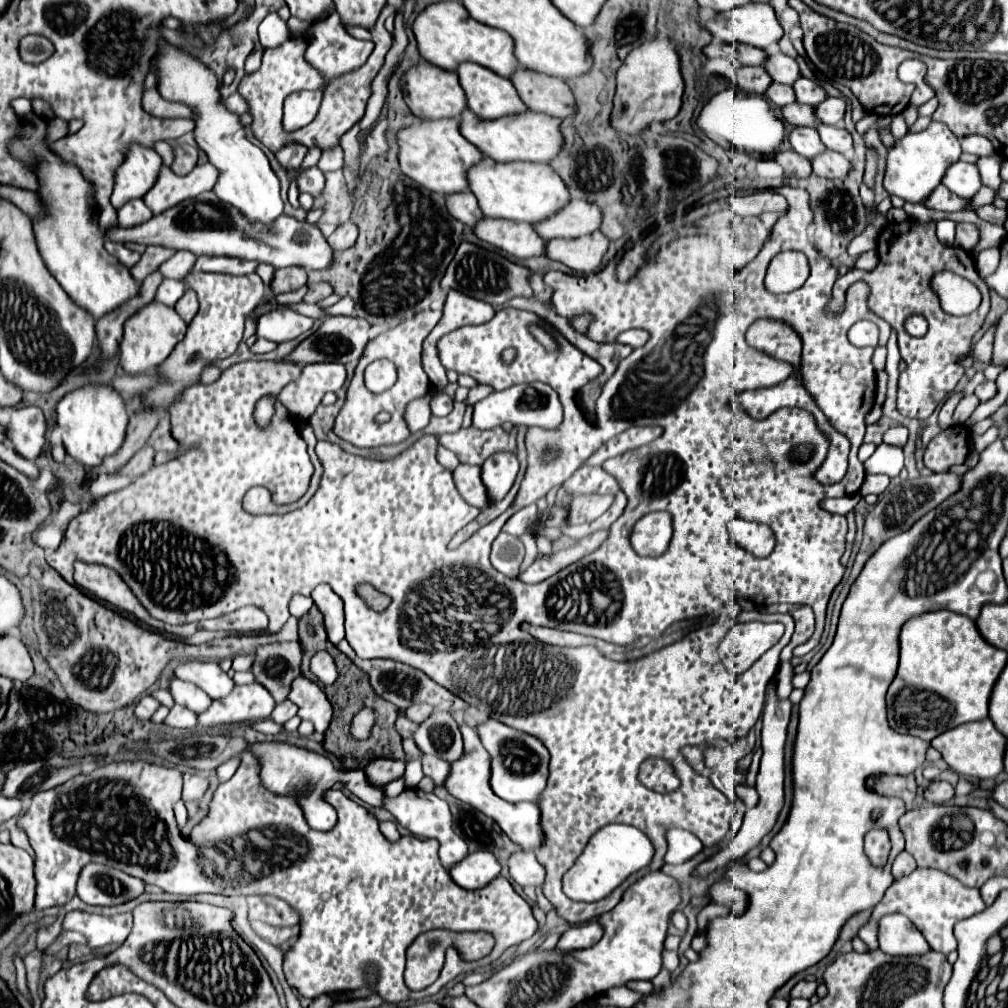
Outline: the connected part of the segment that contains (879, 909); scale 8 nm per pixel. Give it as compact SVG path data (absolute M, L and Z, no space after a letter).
M917 868L909 876L903 876L903 878L895 880L887 888L883 900L875 906L871 920L859 930L859 938L867 944L869 950L875 950L879 946L877 944L879 916L901 912L927 938L931 950L941 952L941 954L949 954L949 952L953 952L957 948L957 942L955 942L955 936L953 936L953 926L963 918L969 918L973 914L983 912L985 908L987 906L985 906L981 894L979 894L979 890L959 884L959 880L955 880L953 876L949 876L949 874L945 874L945 872L937 870L937 868Z

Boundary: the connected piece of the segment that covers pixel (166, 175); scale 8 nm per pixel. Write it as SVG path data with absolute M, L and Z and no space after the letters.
M211 164L195 166L187 176L177 176L171 168L163 166L155 186L147 192L147 196L143 196L143 202L157 216L167 208L179 204L181 200L187 200L189 196L197 196L203 190L211 190L215 186L215 180L217 170Z

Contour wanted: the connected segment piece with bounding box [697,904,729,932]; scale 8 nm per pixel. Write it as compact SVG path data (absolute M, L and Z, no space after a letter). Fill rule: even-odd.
M707 904L699 914L697 914L697 930L699 932L705 932L705 926L711 918L715 916L727 916L729 910L725 906L719 906L719 904Z

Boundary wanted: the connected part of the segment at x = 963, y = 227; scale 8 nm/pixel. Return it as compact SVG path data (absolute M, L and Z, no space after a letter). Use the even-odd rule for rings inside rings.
M959 222L957 224L957 236L955 236L955 246L959 248L975 248L979 242L979 230L975 224L969 222Z

